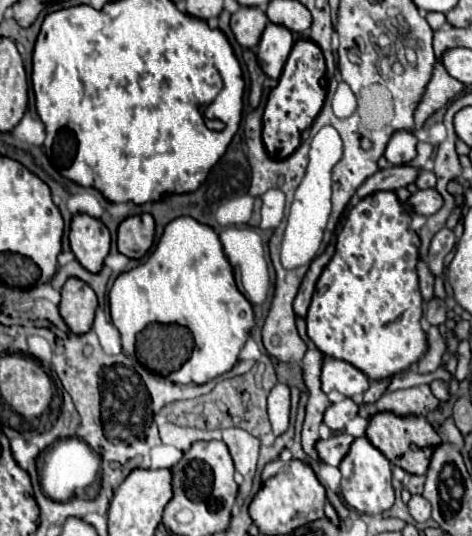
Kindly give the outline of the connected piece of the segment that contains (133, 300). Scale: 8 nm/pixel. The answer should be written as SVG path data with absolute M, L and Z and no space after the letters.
M178 216L166 224L164 234L150 258L140 266L122 272L109 290L108 300L110 316L120 332L122 348L130 357L135 357L136 334L144 328L150 328L150 332L152 328L156 332L162 328L164 342L170 340L170 324L190 328L192 356L174 354L172 358L152 358L136 354L148 370L168 376L176 384L204 384L234 368L238 362L238 352L256 322L254 306L238 290L234 270L224 256L218 234L190 216Z

